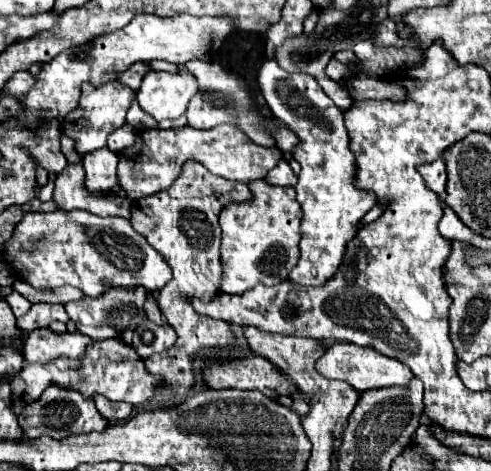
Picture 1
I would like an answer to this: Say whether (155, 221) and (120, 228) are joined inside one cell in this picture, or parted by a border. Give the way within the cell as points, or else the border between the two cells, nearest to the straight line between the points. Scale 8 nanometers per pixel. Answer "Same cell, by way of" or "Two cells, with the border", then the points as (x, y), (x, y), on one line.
Two cells, with the border (130, 220), (134, 231), (143, 235), (146, 241), (152, 247), (155, 247), (158, 253), (162, 254), (162, 257), (172, 268), (173, 273)

